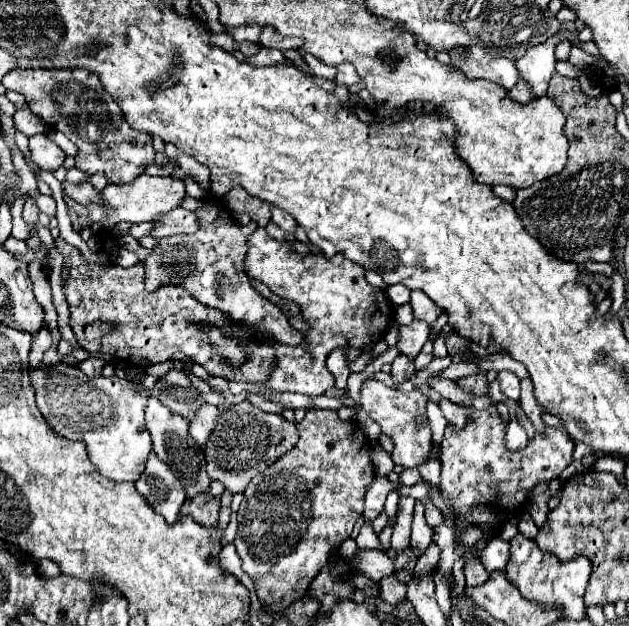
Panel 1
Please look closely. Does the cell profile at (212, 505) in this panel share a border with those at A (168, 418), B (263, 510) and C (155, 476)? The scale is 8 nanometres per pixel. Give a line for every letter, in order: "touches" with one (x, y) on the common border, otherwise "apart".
A: touches (196, 497)
B: apart
C: touches (180, 508)

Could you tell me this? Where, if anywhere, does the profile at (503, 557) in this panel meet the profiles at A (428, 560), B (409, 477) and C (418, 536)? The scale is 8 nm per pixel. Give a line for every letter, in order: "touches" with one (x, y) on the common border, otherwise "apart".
A: apart
B: apart
C: apart

